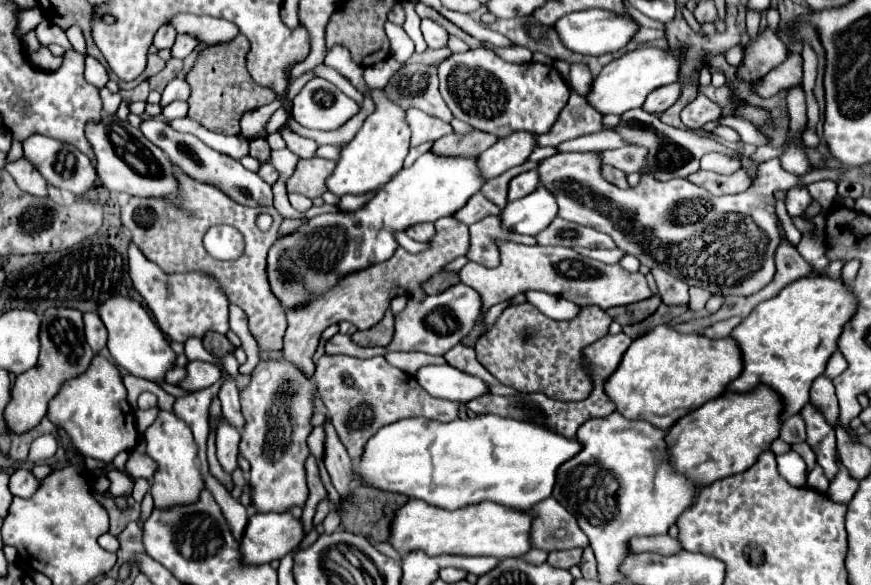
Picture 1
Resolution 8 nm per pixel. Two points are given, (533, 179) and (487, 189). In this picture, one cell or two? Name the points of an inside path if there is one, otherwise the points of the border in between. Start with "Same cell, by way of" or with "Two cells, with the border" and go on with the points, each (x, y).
Two cells, with the border (509, 201), (509, 182), (511, 182), (511, 180), (515, 178), (515, 176), (523, 174), (523, 172), (529, 172), (529, 170), (536, 169)

